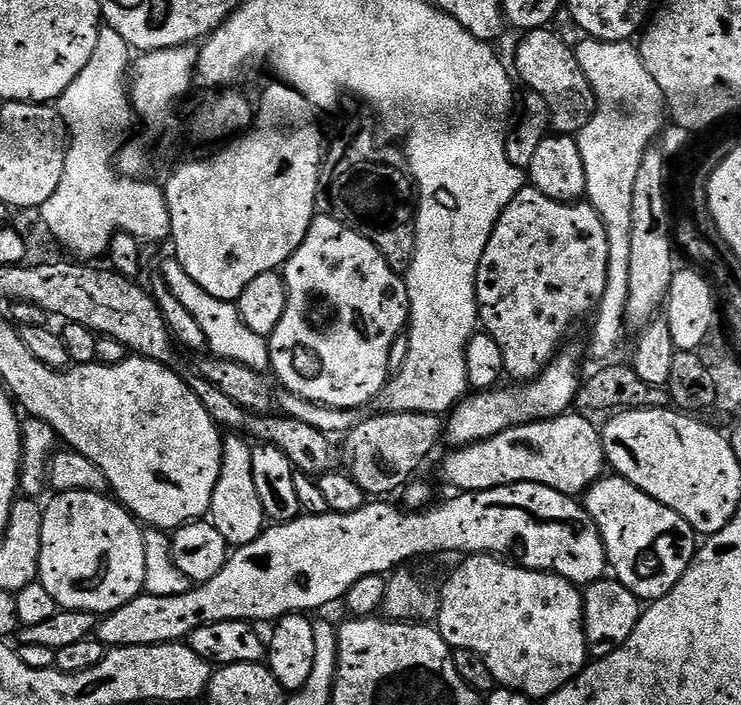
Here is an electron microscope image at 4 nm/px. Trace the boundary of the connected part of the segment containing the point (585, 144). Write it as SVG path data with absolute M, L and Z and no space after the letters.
M591 38L581 39L581 44L575 45L575 54L578 64L585 72L585 78L592 85L594 93L595 111L589 117L584 126L579 132L575 133L574 139L580 148L582 154L582 162L586 170L586 186L584 187L586 193L587 203L591 204L592 209L600 215L601 221L604 225L604 234L608 241L608 281L606 282L606 290L604 291L604 300L620 300L620 302L628 299L628 282L630 280L630 246L632 238L632 187L634 186L636 175L638 174L638 166L642 162L642 158L648 153L649 148L653 147L656 136L656 131L660 128L660 108L662 112L662 105L664 104L664 95L660 92L658 82L654 82L654 74L650 74L650 70L646 70L646 62L640 56L639 47L635 43L623 40L622 42L606 42L605 40L594 40Z

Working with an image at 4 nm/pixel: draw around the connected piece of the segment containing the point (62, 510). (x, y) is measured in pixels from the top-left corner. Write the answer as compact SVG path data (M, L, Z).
M61 492L43 509L38 582L61 609L107 614L145 591L144 532L123 504L99 492Z

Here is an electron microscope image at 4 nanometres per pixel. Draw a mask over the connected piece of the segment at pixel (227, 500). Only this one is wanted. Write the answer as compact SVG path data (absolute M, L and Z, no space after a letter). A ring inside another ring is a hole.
M228 434L223 439L224 457L221 458L221 476L212 495L210 522L228 545L243 546L258 539L266 527L264 507L258 498L258 486L254 484L253 445L240 434Z

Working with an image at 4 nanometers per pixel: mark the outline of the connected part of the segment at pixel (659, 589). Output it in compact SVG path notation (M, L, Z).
M609 476L593 484L585 493L584 510L603 538L605 559L614 570L615 579L641 602L660 600L672 592L696 557L698 534L680 514L662 506L623 476Z

